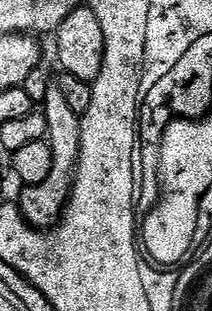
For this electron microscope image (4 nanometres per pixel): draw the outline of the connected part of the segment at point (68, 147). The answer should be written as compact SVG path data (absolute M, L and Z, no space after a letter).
M56 89L49 90L47 98L42 103L42 113L48 119L48 134L46 136L52 145L54 153L54 169L50 177L37 187L25 186L20 195L18 206L31 226L37 229L49 229L61 222L70 202L70 192L74 186L76 164L80 162L80 124L81 116L76 115L74 108L68 104L68 99Z

